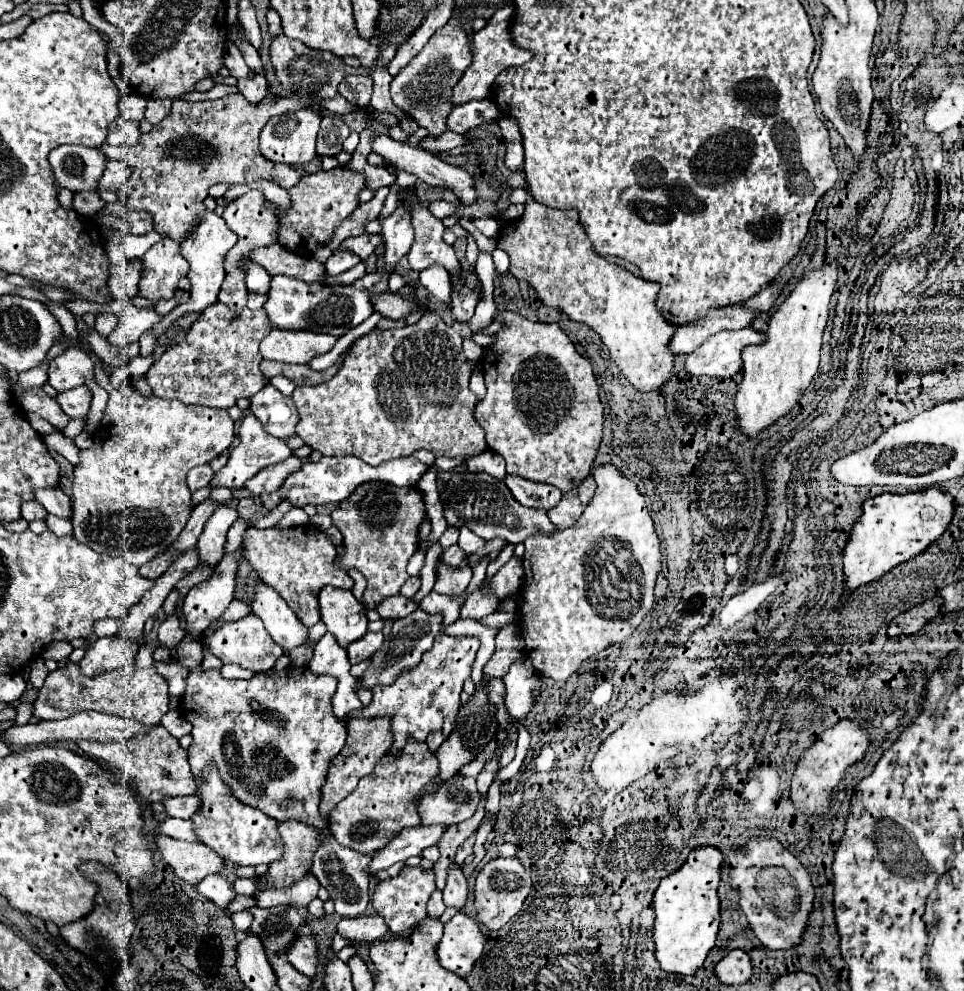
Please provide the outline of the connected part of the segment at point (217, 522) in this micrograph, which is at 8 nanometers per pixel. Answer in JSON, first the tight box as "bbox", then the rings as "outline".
{"bbox":[196,507,238,565],"outline":[[[220,507],[204,525],[204,531],[196,543],[198,551],[200,551],[200,561],[210,563],[210,565],[218,565],[218,561],[222,559],[222,551],[224,551],[224,541],[226,541],[226,531],[230,529],[230,525],[238,519],[236,509],[228,509],[228,507]]]}

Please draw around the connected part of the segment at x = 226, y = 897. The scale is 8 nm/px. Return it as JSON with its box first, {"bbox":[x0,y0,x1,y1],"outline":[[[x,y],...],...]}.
{"bbox":[196,875,236,911],"outline":[[[210,875],[210,877],[204,877],[198,885],[196,885],[196,891],[208,899],[212,899],[220,909],[226,911],[228,903],[236,897],[234,893],[234,887],[232,883],[228,883],[226,879],[222,879],[220,875]]]}

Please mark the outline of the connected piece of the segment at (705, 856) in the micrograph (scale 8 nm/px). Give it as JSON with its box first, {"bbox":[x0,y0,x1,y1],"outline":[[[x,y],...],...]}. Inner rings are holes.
{"bbox":[652,845,722,975],"outline":[[[712,845],[694,847],[688,861],[680,869],[660,879],[658,889],[652,897],[654,909],[654,945],[660,969],[666,973],[694,975],[702,967],[708,951],[714,947],[718,925],[720,925],[720,903],[718,903],[718,883],[720,883],[720,863],[722,853]]]}

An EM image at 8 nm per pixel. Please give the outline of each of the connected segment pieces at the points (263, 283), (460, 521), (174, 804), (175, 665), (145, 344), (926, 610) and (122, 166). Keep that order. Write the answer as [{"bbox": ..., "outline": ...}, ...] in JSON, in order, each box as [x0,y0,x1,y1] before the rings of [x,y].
[{"bbox":[246,261,270,295],"outline":[[[250,261],[250,265],[246,265],[246,285],[248,285],[248,291],[254,293],[254,295],[264,295],[270,287],[270,275],[266,273],[264,267],[256,265]]]},{"bbox":[440,471,556,543],"outline":[[[468,471],[452,473],[450,479],[444,483],[444,489],[440,491],[440,501],[448,525],[452,527],[466,525],[482,539],[502,537],[508,543],[522,543],[528,535],[534,535],[538,531],[542,533],[556,531],[544,509],[526,509],[512,497],[510,489],[502,481],[494,479],[488,473],[468,473]]]},{"bbox":[160,797,200,819],"outline":[[[164,797],[160,803],[170,817],[180,819],[190,819],[200,809],[200,801],[196,797]]]},{"bbox":[155,662,189,697],"outline":[[[178,662],[158,663],[155,665],[158,674],[161,674],[168,683],[169,696],[181,697],[186,689],[186,679],[189,669]]]},{"bbox":[140,331,156,357],"outline":[[[144,331],[144,335],[140,337],[140,355],[142,355],[142,357],[152,355],[154,345],[156,345],[156,337],[152,337],[150,331]]]},{"bbox":[886,597,942,637],"outline":[[[934,597],[930,601],[924,601],[922,605],[916,605],[914,609],[908,609],[906,613],[900,613],[898,617],[894,617],[894,621],[890,621],[886,633],[890,637],[898,637],[898,635],[912,635],[918,633],[920,627],[934,619],[938,615],[938,609],[942,605],[940,597]]]},{"bbox":[98,161,130,189],"outline":[[[108,161],[98,189],[120,189],[130,179],[130,167],[124,161]]]}]

